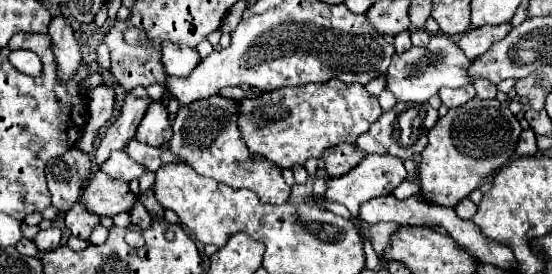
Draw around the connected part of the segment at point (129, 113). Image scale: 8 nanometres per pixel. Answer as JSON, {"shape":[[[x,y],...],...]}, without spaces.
{"shape":[[[136,86],[136,90],[130,90],[126,94],[120,116],[104,132],[104,136],[96,148],[96,154],[94,154],[96,164],[102,164],[104,160],[108,160],[112,150],[122,150],[128,144],[128,140],[134,138],[136,128],[140,126],[140,122],[144,118],[144,110],[148,110],[150,104],[152,104],[152,100],[144,86]]]}

